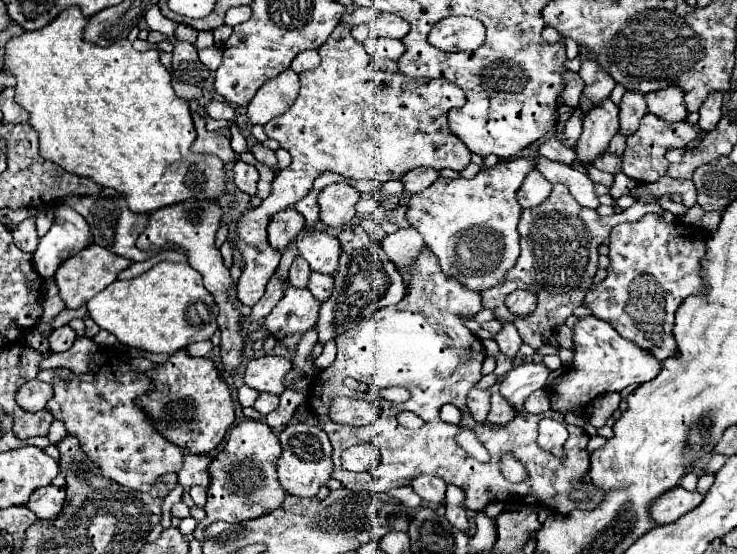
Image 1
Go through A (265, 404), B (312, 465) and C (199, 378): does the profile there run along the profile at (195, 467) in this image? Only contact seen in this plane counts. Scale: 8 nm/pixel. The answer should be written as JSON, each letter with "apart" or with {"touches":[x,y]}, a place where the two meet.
{"A":"apart","B":"apart","C":{"touches":[195,453]}}

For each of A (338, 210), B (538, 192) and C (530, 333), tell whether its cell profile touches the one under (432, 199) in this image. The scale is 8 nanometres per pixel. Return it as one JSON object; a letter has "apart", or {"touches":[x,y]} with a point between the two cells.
{"A":"apart","B":{"touches":[519,188]},"C":{"touches":[517,258]}}

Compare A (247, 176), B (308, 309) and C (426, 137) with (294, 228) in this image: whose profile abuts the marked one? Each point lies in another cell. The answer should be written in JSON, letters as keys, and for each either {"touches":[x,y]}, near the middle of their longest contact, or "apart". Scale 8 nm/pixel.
{"A":"apart","B":"apart","C":{"touches":[267,226]}}

